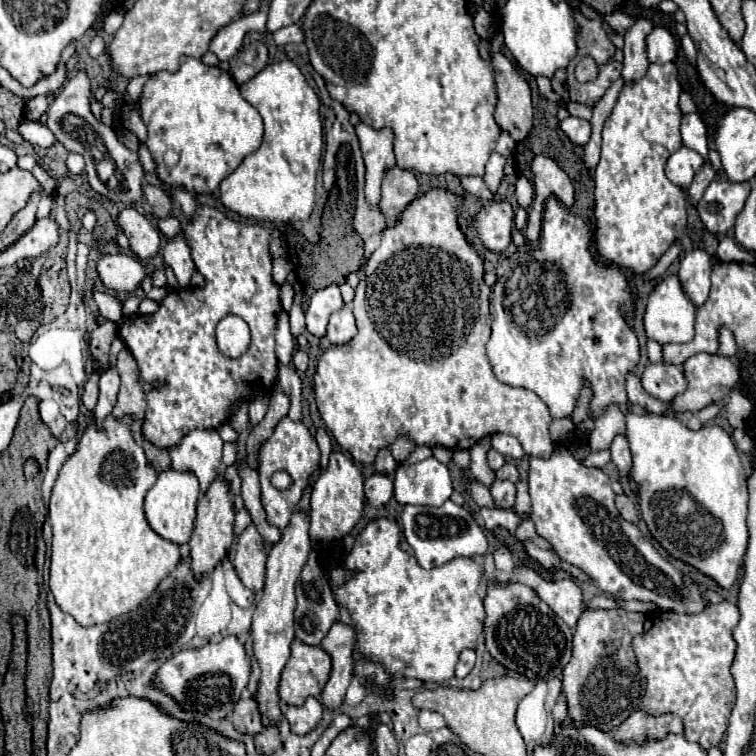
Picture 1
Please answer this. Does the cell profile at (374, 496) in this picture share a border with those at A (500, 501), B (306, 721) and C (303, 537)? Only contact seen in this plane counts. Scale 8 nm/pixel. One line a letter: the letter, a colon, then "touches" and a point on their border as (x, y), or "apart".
A: apart
B: apart
C: apart

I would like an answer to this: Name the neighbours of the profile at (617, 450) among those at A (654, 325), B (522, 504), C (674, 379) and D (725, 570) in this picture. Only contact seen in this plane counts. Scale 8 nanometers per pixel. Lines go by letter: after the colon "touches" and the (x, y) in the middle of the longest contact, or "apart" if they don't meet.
A: apart
B: apart
C: apart
D: touches (630, 452)

